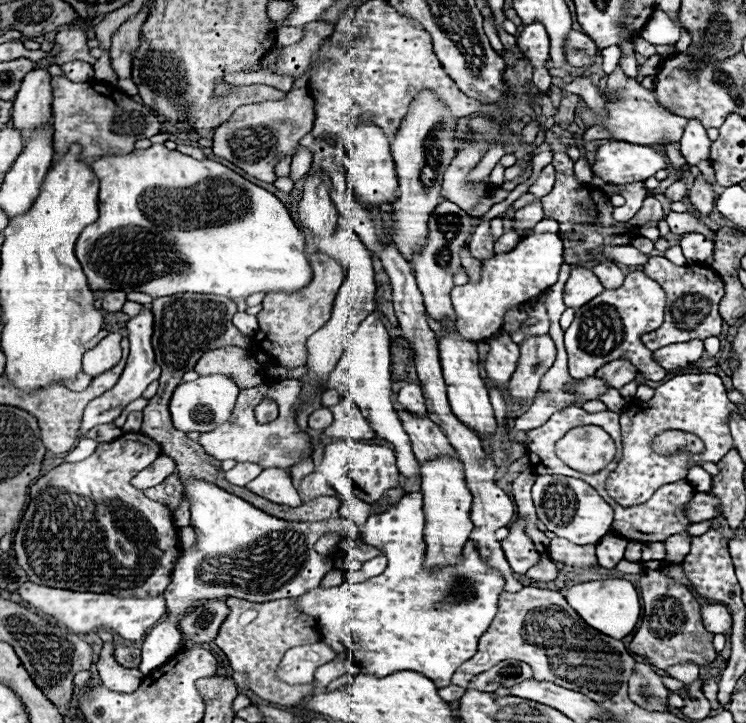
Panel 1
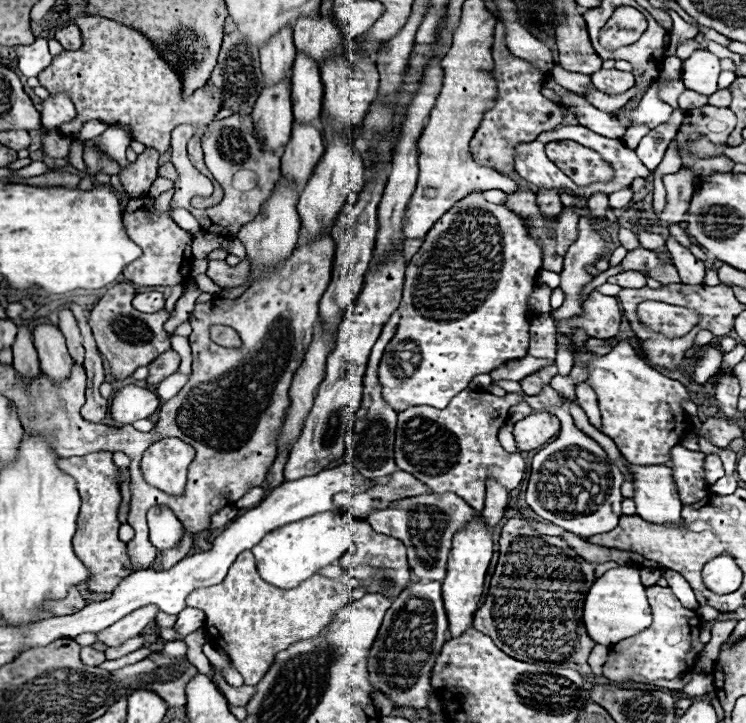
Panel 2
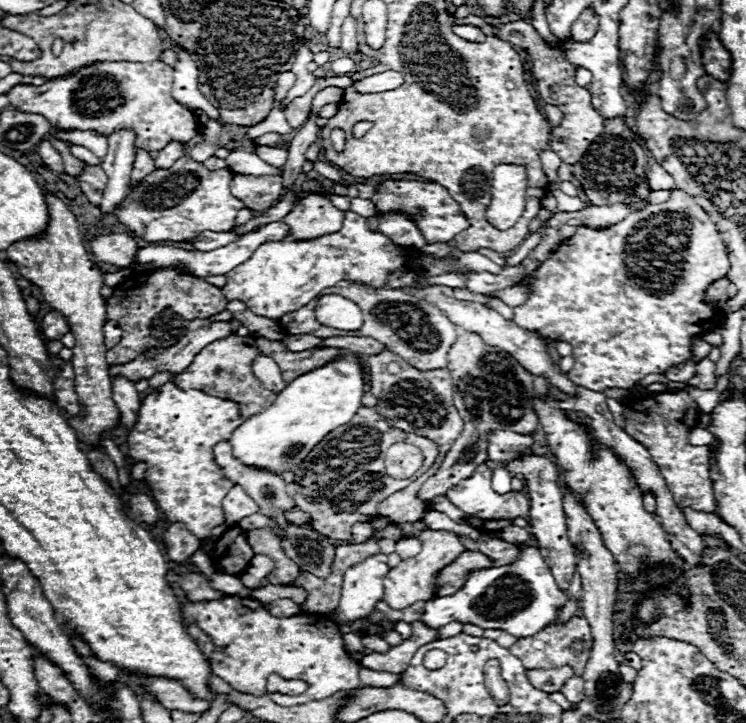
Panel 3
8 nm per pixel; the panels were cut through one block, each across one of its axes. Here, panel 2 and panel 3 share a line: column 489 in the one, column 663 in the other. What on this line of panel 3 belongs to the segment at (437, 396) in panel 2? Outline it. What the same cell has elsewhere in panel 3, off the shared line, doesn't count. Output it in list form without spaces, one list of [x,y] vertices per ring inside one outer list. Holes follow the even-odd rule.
[[[672,188],[672,194],[666,202],[662,204],[652,204],[646,206],[644,210],[632,212],[628,218],[624,218],[622,222],[610,226],[610,228],[588,228],[588,226],[578,226],[576,234],[568,240],[564,240],[558,250],[554,252],[554,256],[550,260],[544,260],[540,264],[540,268],[536,272],[532,272],[532,276],[536,276],[536,280],[532,282],[532,296],[528,298],[528,302],[524,302],[522,306],[514,308],[514,322],[520,328],[530,328],[530,332],[538,332],[540,336],[546,336],[550,340],[562,340],[568,342],[572,346],[572,358],[574,358],[574,368],[568,372],[570,380],[574,380],[574,384],[580,384],[588,390],[594,392],[604,392],[608,388],[624,388],[630,390],[638,380],[642,380],[648,374],[664,374],[668,368],[684,364],[692,358],[692,338],[696,338],[698,334],[706,334],[714,328],[720,326],[720,320],[724,318],[724,312],[716,306],[706,302],[706,290],[712,282],[724,278],[730,270],[730,262],[728,262],[728,254],[726,254],[726,246],[722,244],[720,232],[716,230],[716,226],[712,224],[710,216],[702,210],[702,206],[698,206],[694,202],[692,196],[688,196],[686,192]]]

